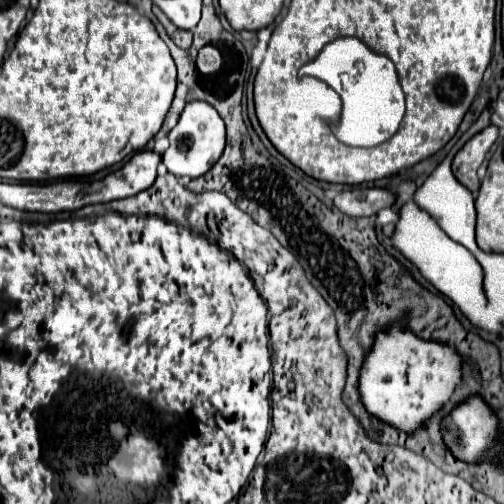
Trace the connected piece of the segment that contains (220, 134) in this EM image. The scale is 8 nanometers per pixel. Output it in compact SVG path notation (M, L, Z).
M196 100L196 102L186 104L184 112L180 114L178 124L172 128L168 138L170 138L170 146L162 154L162 162L168 168L168 172L178 176L178 178L180 176L200 178L220 158L220 154L224 150L224 144L226 144L226 130L224 130L224 122L218 116L218 112L208 102L198 102Z

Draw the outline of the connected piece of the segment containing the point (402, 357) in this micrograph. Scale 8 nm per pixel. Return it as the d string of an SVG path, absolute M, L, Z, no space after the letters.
M404 326L378 334L360 374L360 396L370 414L404 432L414 432L450 398L462 374L462 360L454 348L424 342Z

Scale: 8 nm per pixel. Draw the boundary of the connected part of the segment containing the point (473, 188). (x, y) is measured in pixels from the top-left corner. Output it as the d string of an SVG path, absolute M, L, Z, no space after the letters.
M490 124L488 128L484 128L482 132L474 134L454 156L452 160L452 172L456 176L456 180L466 186L474 196L478 194L480 182L476 176L476 170L480 168L486 152L490 150L490 146L496 142L498 138L498 128L494 124Z

